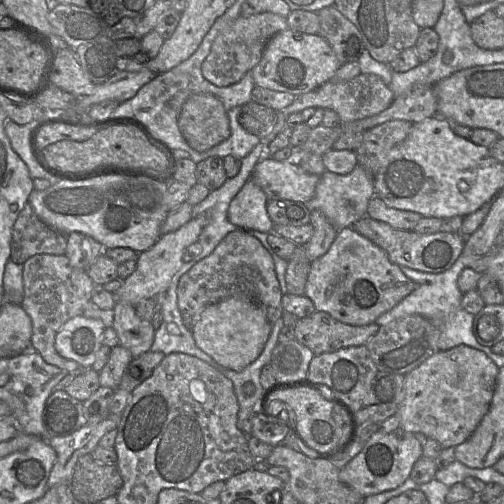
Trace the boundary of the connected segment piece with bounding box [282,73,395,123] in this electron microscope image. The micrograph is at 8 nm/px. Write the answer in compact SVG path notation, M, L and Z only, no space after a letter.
M360 73L348 81L331 81L317 89L296 96L293 103L283 109L284 117L301 112L306 108L332 109L339 116L339 123L348 123L366 118L385 110L395 98L393 92L380 77L369 73Z

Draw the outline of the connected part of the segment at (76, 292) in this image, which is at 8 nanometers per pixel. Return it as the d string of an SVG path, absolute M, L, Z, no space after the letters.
M37 254L22 267L24 295L21 307L32 322L31 350L38 352L48 364L69 373L80 369L76 361L57 353L55 337L68 320L83 314L87 302L91 300L94 282L85 271L73 267L65 255Z

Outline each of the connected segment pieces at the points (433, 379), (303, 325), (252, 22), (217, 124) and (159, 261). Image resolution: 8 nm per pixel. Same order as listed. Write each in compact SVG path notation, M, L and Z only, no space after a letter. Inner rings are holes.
M461 344L438 351L405 375L403 398L397 409L399 431L423 434L436 440L443 448L456 447L475 431L488 411L496 385L499 367L482 351Z
M315 311L297 320L294 334L295 340L308 347L314 355L319 355L351 346L366 345L379 328L374 322L364 326L345 324L327 312Z
M271 12L248 17L240 15L214 40L211 50L201 66L203 76L216 86L228 86L237 83L259 63L267 42L274 35L288 28L287 18Z
M195 94L178 114L179 130L191 148L208 150L230 137L229 117L222 101L212 94Z
M203 215L191 218L190 221L178 230L162 234L150 249L138 253L134 272L122 282L121 287L113 294L115 303L126 302L134 306L142 299L166 292L171 284L173 276L184 264L182 261L183 253L188 246L198 241L207 223L207 217Z

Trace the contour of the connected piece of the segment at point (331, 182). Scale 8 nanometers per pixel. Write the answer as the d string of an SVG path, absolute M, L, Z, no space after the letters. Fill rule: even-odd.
M360 165L348 174L337 174L325 171L316 185L313 197L306 202L310 212L319 211L338 231L351 227L356 221L367 215L369 201L375 196L374 176L371 176Z

